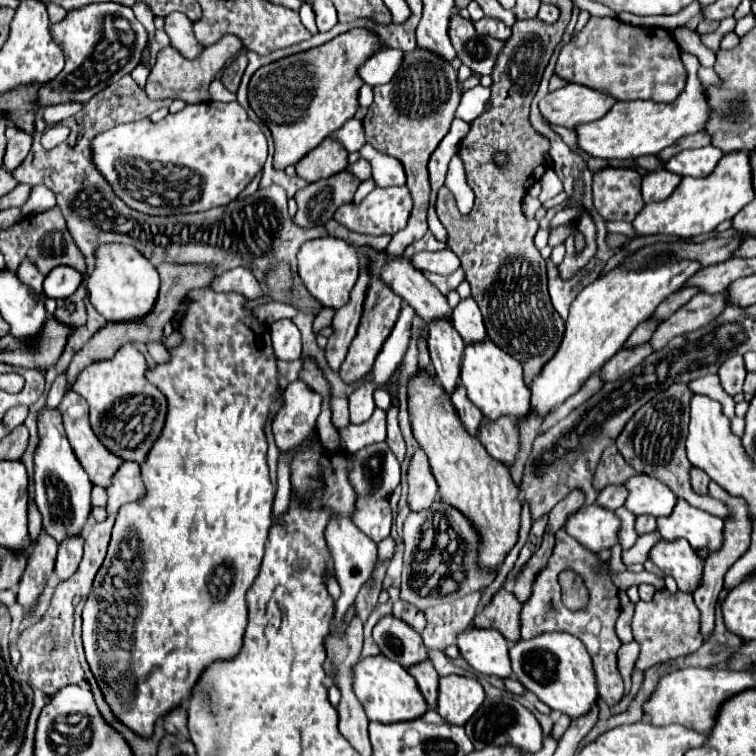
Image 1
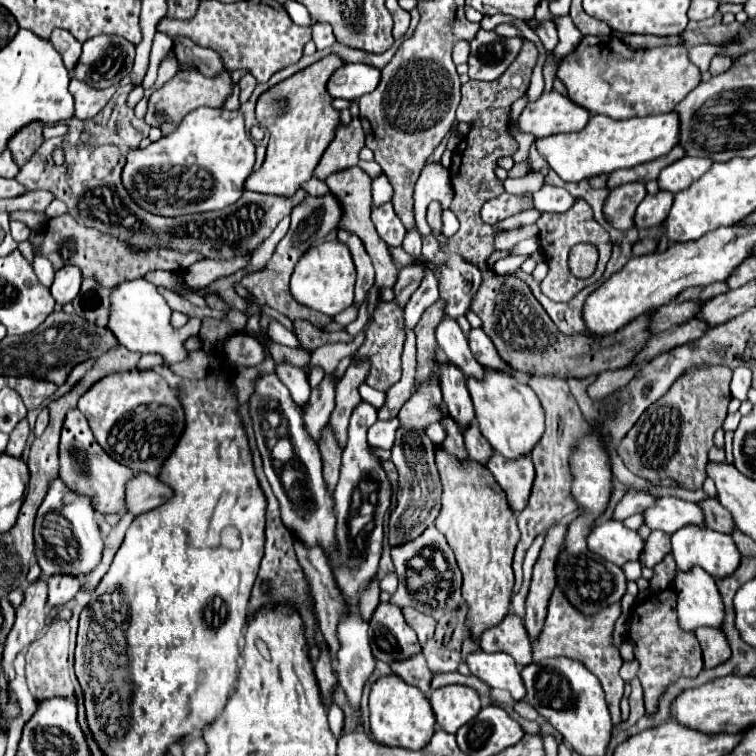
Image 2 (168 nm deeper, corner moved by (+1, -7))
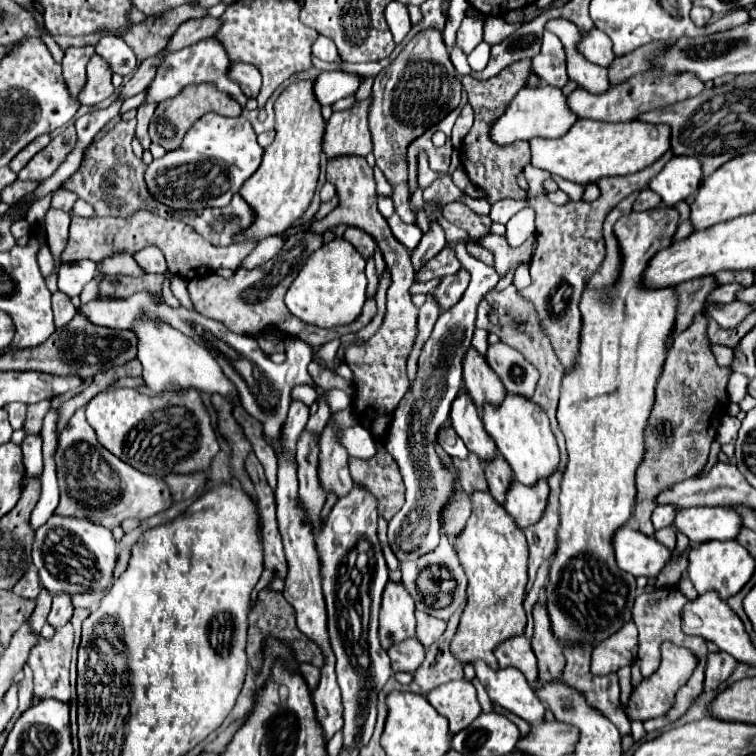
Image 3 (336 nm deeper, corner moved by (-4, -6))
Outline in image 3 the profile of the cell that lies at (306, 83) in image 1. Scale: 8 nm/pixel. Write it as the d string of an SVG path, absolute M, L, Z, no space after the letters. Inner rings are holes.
M314 81L292 83L282 91L274 105L276 137L264 149L264 157L256 175L252 175L252 179L248 179L248 183L244 183L240 189L242 199L246 199L256 217L244 235L236 235L236 241L262 241L266 237L284 233L304 215L314 197L320 171L320 141L326 121L320 115L320 103L312 95L312 83Z

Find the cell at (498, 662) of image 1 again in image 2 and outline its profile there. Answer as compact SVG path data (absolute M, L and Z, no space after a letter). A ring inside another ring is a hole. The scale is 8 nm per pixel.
M471 652L467 656L467 666L471 674L483 680L487 686L509 690L513 700L521 700L525 696L525 686L521 682L517 664L505 652Z

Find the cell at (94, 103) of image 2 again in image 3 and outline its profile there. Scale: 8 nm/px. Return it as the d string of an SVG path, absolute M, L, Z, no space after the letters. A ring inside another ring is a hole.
M92 55L86 68L86 87L80 95L80 103L83 105L96 105L108 97L114 95L114 85L112 85L112 71L100 55Z

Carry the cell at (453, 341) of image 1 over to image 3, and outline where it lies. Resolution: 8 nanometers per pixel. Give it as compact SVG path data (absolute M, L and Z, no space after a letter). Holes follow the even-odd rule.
M458 395L458 399L452 403L450 419L454 431L464 441L468 451L478 455L480 461L490 461L498 455L496 445L492 443L492 437L486 433L480 413L474 407L470 395Z

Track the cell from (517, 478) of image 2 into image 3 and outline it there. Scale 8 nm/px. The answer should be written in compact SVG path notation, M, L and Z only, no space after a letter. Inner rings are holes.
M514 481L506 495L504 509L512 515L514 523L520 529L526 529L532 523L538 523L540 515L544 515L544 507L548 503L548 493L550 493L550 487L546 481L544 483L540 481L534 487L526 487L526 485Z

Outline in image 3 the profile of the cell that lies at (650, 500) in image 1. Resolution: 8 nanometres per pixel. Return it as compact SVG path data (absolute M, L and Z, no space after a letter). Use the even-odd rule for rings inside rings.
M688 507L678 509L674 527L680 529L692 545L706 541L736 539L742 527L742 517L726 507Z

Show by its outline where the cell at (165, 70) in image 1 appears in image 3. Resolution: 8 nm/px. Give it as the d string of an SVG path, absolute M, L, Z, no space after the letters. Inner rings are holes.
M190 85L186 87L178 97L168 99L164 103L160 103L156 107L156 113L150 121L150 139L152 143L164 147L166 151L174 151L176 147L180 147L186 131L206 113L218 113L218 115L226 115L226 117L240 117L242 107L230 99L226 93L218 91L214 85Z

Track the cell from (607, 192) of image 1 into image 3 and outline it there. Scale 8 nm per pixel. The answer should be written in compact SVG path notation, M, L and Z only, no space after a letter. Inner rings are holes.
M644 189L638 199L634 201L634 211L648 211L648 209L654 209L660 205L660 197L648 189Z

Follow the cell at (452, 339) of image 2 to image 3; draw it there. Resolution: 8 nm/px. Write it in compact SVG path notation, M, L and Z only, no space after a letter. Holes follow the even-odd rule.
M472 347L464 357L464 385L468 389L468 395L474 399L478 411L482 411L486 403L500 405L506 395L504 385L500 383L496 373L488 367L486 359Z

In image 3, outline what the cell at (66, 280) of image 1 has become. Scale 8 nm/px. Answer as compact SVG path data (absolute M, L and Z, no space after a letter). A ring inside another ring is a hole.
M84 259L76 263L64 263L58 271L58 289L70 297L80 295L84 285L94 279L96 263Z

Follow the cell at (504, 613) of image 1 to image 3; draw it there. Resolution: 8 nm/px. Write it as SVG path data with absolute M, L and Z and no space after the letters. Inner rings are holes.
M512 637L496 647L494 651L500 667L516 667L524 673L528 683L534 683L538 679L538 665L536 655L530 647L530 641L526 637Z

